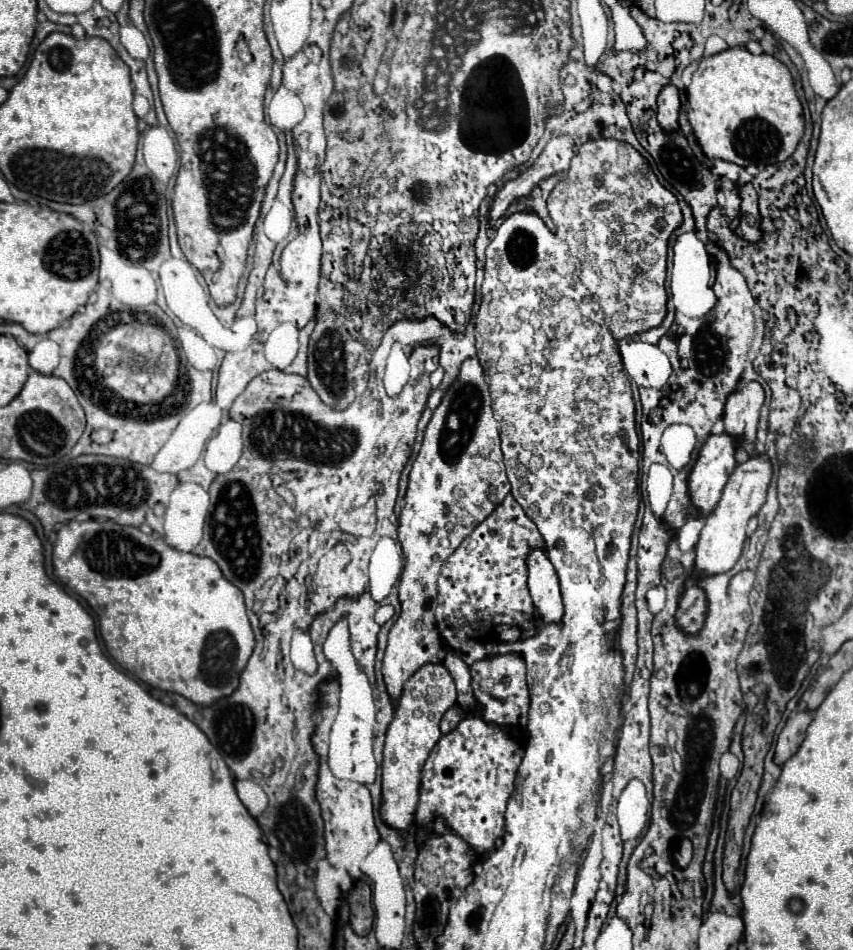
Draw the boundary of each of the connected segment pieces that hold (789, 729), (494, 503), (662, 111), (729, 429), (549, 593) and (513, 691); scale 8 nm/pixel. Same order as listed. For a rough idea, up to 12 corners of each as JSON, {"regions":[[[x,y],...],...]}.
{"regions":[[[798,707],[776,743],[778,765],[802,745],[812,713]],[[478,359],[434,411],[398,519],[392,701],[442,663],[446,559],[510,493]],[[666,85],[658,95],[658,123],[680,129],[680,93]],[[758,381],[730,393],[724,409],[726,433],[744,443],[738,463],[754,447],[764,389]],[[542,549],[528,555],[528,589],[544,623],[564,607],[556,571]],[[520,653],[470,665],[486,723],[526,729],[530,697]]]}

